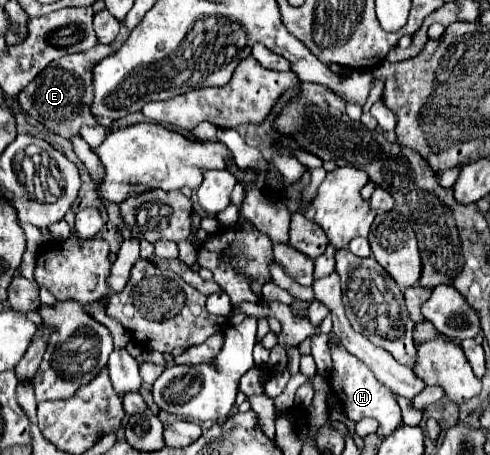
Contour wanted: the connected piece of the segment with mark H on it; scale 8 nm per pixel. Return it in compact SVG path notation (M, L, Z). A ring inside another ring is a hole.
M330 334L330 342L334 344L330 348L332 354L332 368L330 368L330 388L334 392L334 396L340 400L342 410L346 414L346 418L350 422L358 422L362 418L374 418L378 420L378 438L388 438L396 428L402 426L402 416L400 416L400 406L396 402L396 394L388 388L382 386L382 382L378 382L374 378L374 374L370 372L370 368L358 360L356 356L352 356L340 342L338 338L334 338L334 334Z

